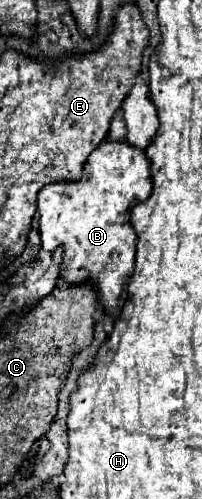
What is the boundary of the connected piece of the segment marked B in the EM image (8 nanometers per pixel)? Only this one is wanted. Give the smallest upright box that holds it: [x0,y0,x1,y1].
[38,138,152,318]

